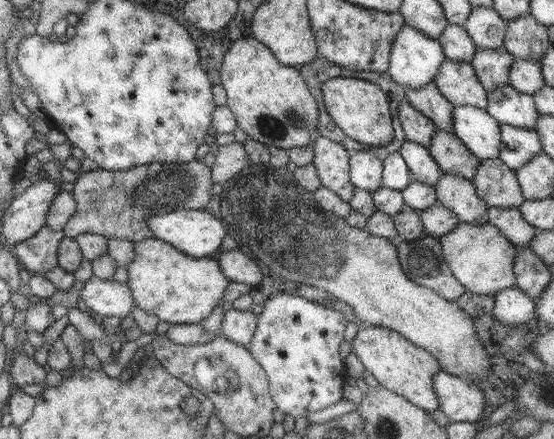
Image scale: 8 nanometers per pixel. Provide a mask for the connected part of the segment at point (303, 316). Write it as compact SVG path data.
M279 291L263 303L249 352L267 373L269 390L281 412L301 418L323 410L344 399L343 386L349 380L347 368L339 355L339 344L345 341L347 318L331 301L319 302L314 293L302 297Z

